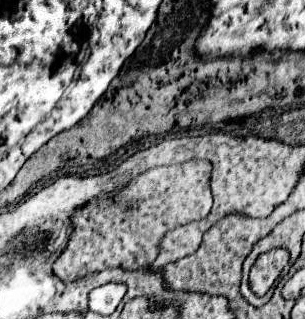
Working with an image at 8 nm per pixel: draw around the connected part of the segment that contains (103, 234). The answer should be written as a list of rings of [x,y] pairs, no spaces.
[[[189,161],[183,165],[155,167],[133,177],[113,193],[105,193],[71,215],[71,237],[53,263],[53,273],[63,281],[75,281],[107,267],[137,269],[157,257],[161,239],[177,225],[199,221],[210,213],[213,197],[209,191],[211,167],[207,161]]]

